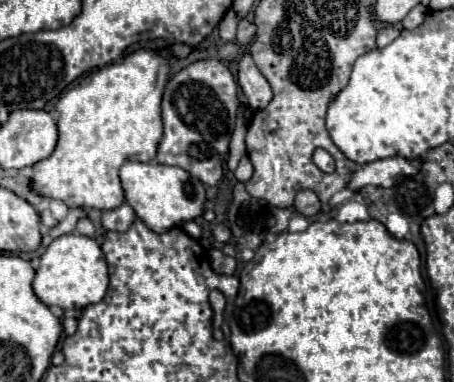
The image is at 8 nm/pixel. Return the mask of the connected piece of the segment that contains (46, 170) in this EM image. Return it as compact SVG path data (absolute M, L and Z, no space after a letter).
M154 51L130 53L122 63L112 63L88 73L56 103L58 143L48 159L32 169L32 191L60 199L68 207L110 211L124 203L118 171L124 161L152 161L162 137L160 99L168 79L168 63Z

